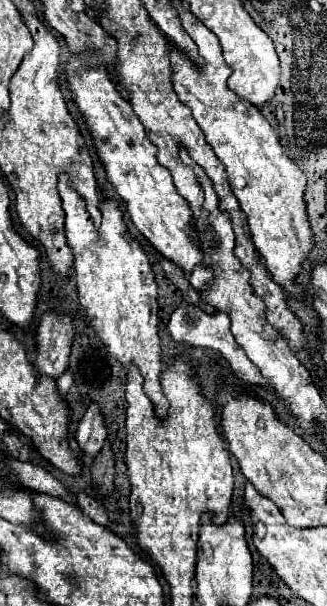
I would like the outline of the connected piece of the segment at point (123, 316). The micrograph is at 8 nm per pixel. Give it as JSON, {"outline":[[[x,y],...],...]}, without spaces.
{"outline":[[[60,176],[58,192],[62,198],[62,206],[66,212],[66,238],[68,246],[74,254],[74,272],[76,272],[76,282],[78,282],[78,298],[82,308],[86,310],[92,328],[96,330],[98,338],[104,342],[108,354],[120,362],[122,366],[130,368],[132,364],[140,370],[144,378],[144,394],[152,400],[154,410],[160,418],[168,416],[168,402],[162,394],[160,388],[160,374],[162,374],[162,358],[160,358],[160,338],[158,338],[158,302],[156,302],[156,282],[152,274],[152,266],[140,248],[140,244],[130,236],[126,224],[122,222],[122,212],[112,200],[104,200],[100,204],[102,210],[102,226],[96,228],[92,224],[90,214],[86,212],[84,200],[70,188],[70,182],[66,176]]]}

